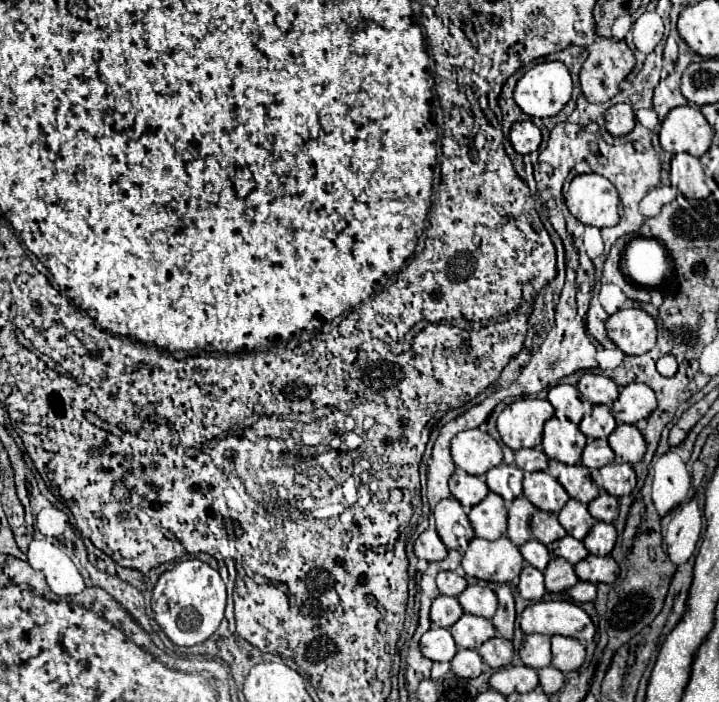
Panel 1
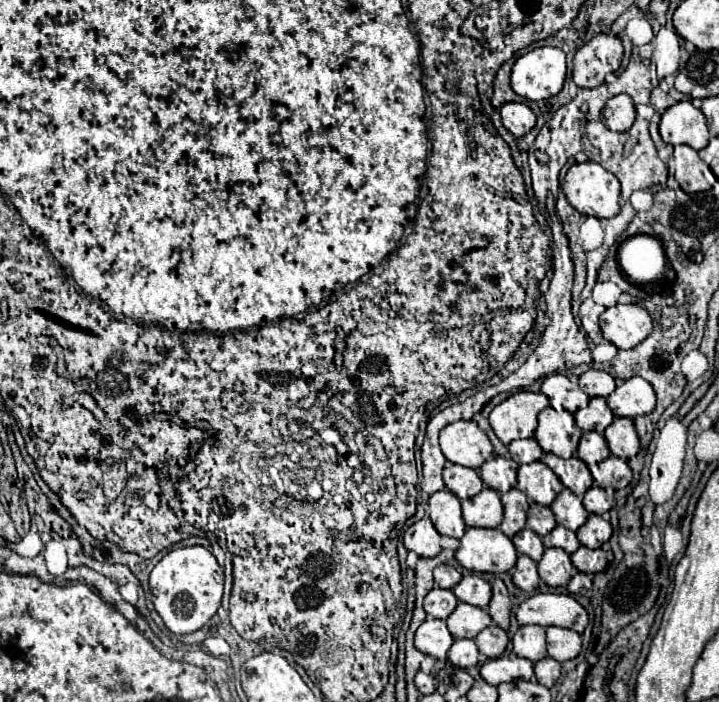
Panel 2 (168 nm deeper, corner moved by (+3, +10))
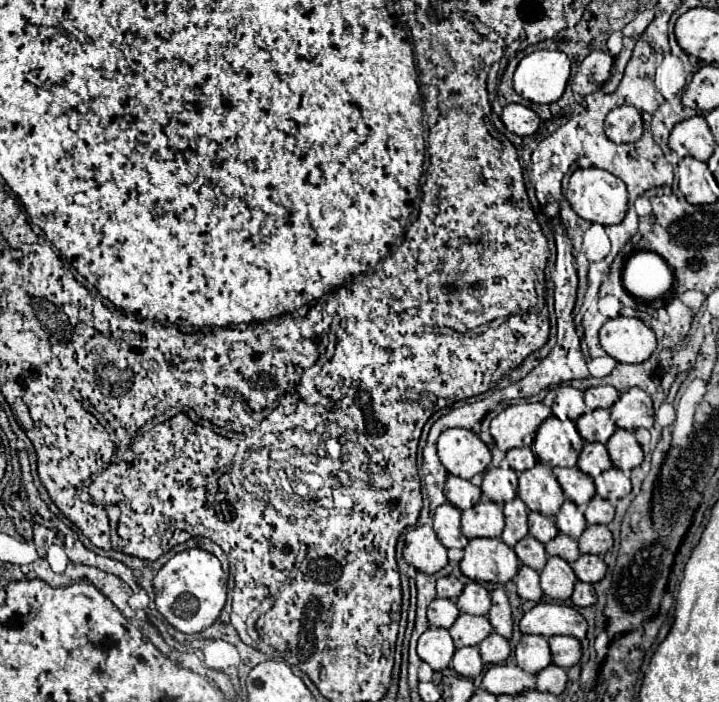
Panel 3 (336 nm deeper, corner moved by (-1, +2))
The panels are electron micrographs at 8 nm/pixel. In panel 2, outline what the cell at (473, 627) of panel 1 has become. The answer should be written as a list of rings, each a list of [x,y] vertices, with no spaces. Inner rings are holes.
[[[459,603],[457,609],[447,617],[447,627],[455,639],[463,637],[475,639],[479,631],[483,631],[491,623],[493,621],[487,609],[477,609],[475,605],[465,605],[465,603]]]

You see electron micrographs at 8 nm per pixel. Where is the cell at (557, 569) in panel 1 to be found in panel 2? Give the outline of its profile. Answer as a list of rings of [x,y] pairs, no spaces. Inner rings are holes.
[[[545,549],[539,561],[539,577],[551,587],[565,587],[573,577],[575,567],[563,549]]]

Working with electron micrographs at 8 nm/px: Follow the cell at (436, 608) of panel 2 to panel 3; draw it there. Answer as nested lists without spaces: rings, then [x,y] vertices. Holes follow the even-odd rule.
[[[437,597],[427,607],[427,619],[429,619],[429,625],[433,625],[433,627],[445,627],[447,629],[455,623],[457,617],[459,617],[459,609],[457,609],[455,601],[451,601],[451,599]]]

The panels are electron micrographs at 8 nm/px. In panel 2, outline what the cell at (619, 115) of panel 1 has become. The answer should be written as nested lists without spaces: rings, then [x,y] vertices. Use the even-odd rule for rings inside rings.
[[[629,95],[611,97],[601,111],[601,119],[611,131],[627,131],[633,125],[635,115],[635,105]]]

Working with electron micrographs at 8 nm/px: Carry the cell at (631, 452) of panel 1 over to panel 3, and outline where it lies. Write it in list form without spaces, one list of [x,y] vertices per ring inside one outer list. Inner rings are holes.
[[[617,429],[617,433],[607,441],[607,451],[613,465],[621,471],[631,471],[643,463],[643,451],[633,437],[633,431]]]

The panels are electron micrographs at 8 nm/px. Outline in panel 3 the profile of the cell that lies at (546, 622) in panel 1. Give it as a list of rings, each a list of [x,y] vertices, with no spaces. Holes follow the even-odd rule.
[[[539,603],[531,611],[527,611],[519,623],[521,633],[531,635],[571,635],[575,639],[585,639],[587,633],[587,621],[583,615],[569,607],[559,603]]]

